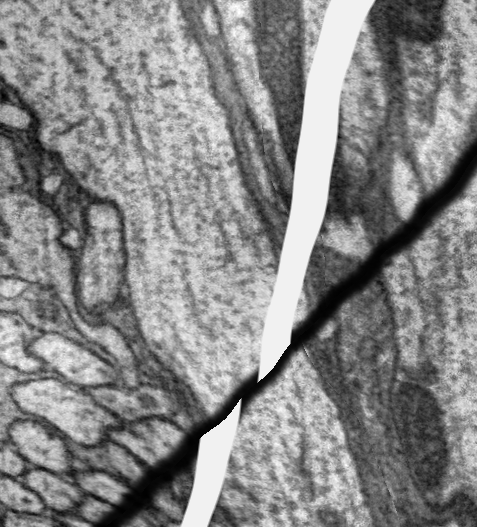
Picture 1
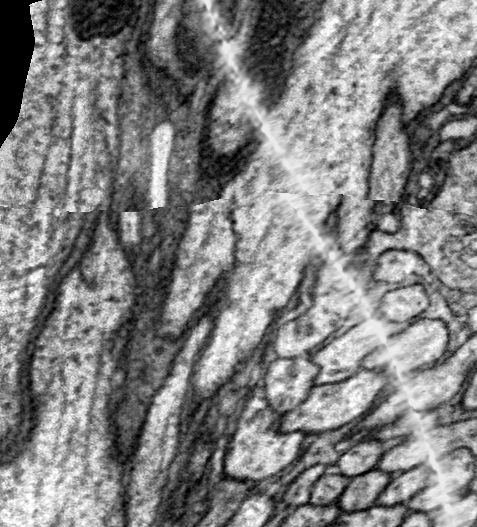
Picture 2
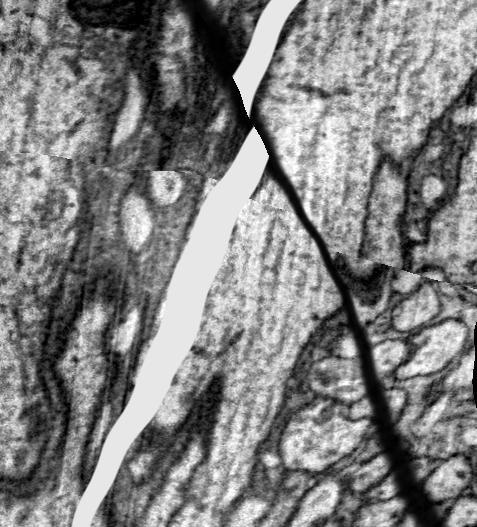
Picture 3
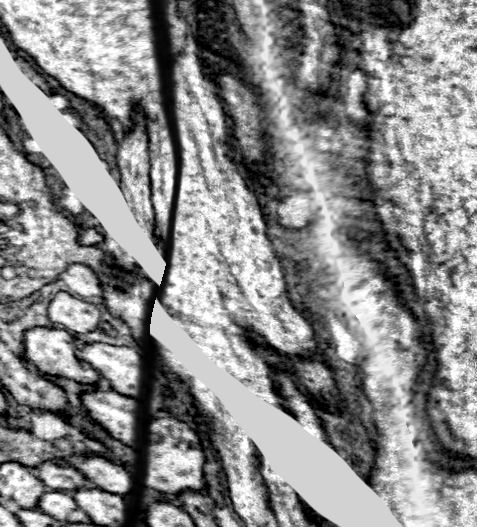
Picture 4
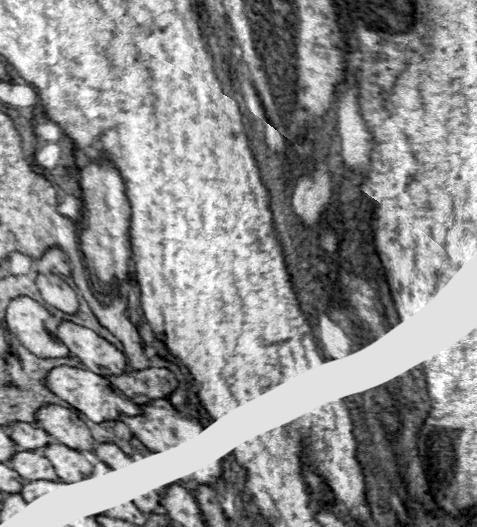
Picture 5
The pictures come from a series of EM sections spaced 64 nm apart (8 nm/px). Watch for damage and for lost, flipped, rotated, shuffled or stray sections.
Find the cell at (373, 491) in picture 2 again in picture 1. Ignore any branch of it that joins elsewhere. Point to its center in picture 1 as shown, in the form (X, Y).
(60, 495)

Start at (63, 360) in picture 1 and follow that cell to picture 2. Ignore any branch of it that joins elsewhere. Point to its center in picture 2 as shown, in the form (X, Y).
(338, 359)

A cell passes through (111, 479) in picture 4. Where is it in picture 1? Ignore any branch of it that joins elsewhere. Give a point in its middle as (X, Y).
(39, 445)

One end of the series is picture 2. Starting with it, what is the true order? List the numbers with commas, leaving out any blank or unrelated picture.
2, 4, 3, 5, 1

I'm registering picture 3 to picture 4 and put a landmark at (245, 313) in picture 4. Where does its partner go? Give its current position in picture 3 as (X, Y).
(245, 308)

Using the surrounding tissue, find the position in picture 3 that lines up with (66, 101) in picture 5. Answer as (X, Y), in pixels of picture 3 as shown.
(422, 123)

